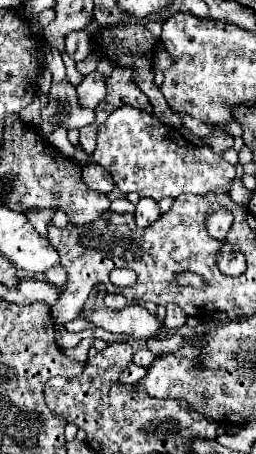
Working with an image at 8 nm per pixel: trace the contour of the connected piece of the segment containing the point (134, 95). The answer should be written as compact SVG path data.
M115 67L111 77L107 79L107 97L95 107L95 119L107 119L109 113L123 105L149 111L149 115L153 109L147 95L137 89L137 83L133 83L129 71L125 71L125 67Z

